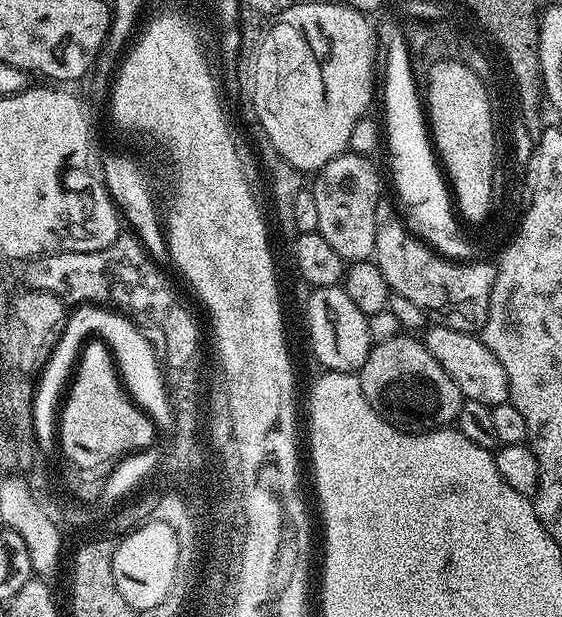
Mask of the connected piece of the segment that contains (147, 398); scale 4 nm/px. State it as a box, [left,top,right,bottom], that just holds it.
[32,304,172,448]

